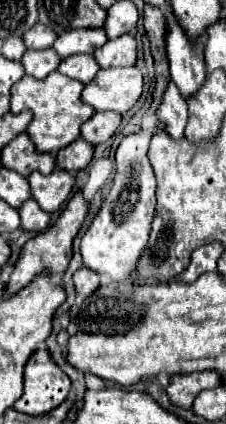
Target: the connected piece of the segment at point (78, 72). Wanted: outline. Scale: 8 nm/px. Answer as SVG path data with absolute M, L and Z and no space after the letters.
M72 55L72 57L66 57L60 61L58 65L58 71L70 79L76 79L76 81L82 81L82 83L88 83L96 77L98 73L98 65L94 61L92 55Z

